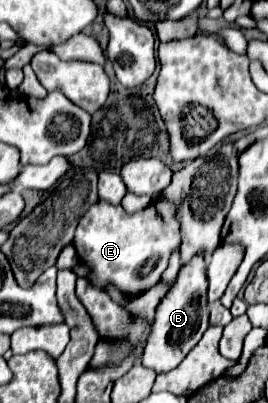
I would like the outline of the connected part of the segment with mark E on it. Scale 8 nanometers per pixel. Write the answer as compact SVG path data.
M158 194L148 208L128 214L122 206L98 200L80 218L74 248L82 262L92 268L92 284L104 286L112 282L126 294L140 294L152 288L168 266L170 254L180 248L180 224L174 206Z

